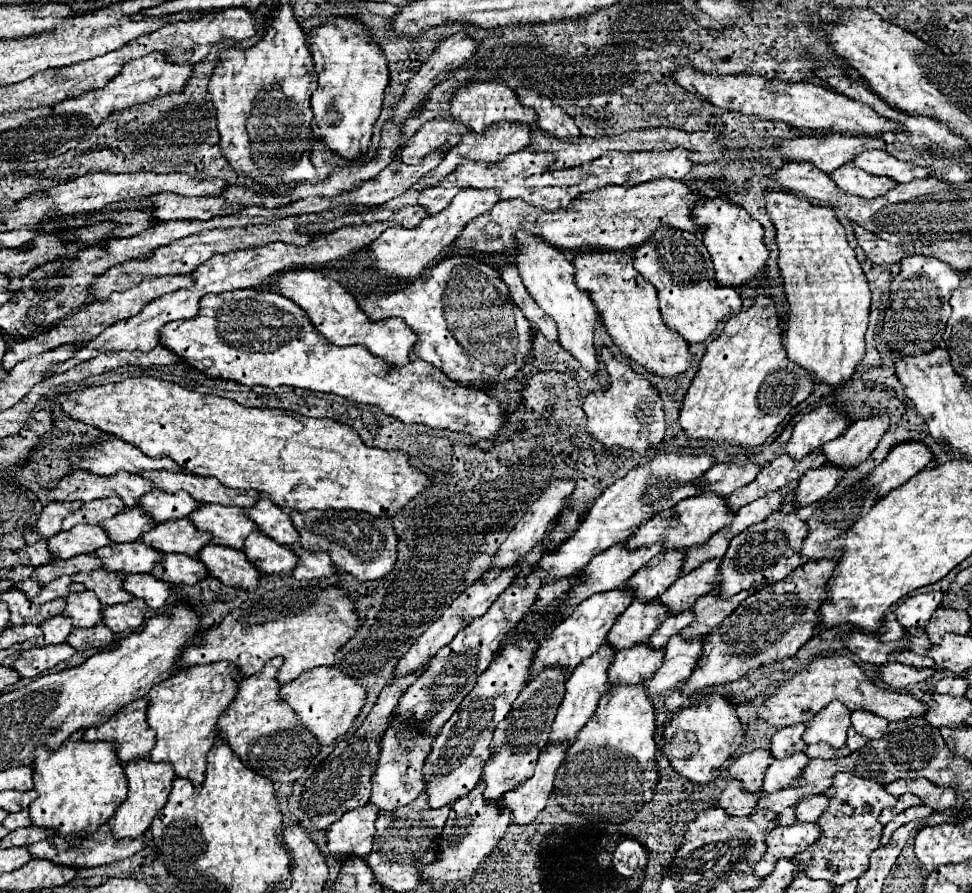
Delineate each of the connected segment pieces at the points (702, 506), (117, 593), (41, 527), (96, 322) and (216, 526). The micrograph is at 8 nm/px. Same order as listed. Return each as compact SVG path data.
M700 494L700 496L694 496L694 498L686 498L686 500L678 502L676 506L672 506L672 508L652 516L644 524L640 524L636 534L628 536L626 546L630 550L638 550L642 546L660 544L662 552L686 550L690 546L708 542L708 538L714 532L718 532L720 528L724 528L724 526L728 526L732 522L732 516L734 516L734 512L728 512L728 506L724 504L724 498L720 498L716 494Z
M100 568L88 574L84 572L76 574L72 576L72 580L82 582L88 590L94 590L104 606L112 606L112 604L124 604L124 602L134 600L134 596L122 588L124 576L126 576L124 572L108 572Z
M52 502L52 504L48 504L42 512L42 518L36 522L36 526L32 530L28 530L28 534L36 532L40 538L50 538L50 536L58 534L62 530L62 520L70 512L78 510L80 506L82 506L80 502Z
M168 274L168 276L158 276L158 278L146 278L142 280L138 286L130 288L130 290L124 290L124 292L112 292L106 300L102 302L90 302L86 306L82 306L76 314L72 314L70 318L64 318L62 322L58 322L52 330L40 334L40 336L34 336L30 340L24 340L24 342L16 342L8 348L6 356L4 356L4 368L14 368L20 360L26 360L26 358L32 358L36 354L42 354L46 350L52 350L56 346L62 346L62 344L70 344L70 342L76 342L76 340L92 340L96 338L98 334L102 334L108 326L112 326L114 322L120 322L120 320L126 320L130 316L136 316L150 300L156 300L160 298L162 294L168 294L168 292L176 292L180 288L190 288L192 286L192 274Z
M204 504L202 510L196 510L190 516L192 524L198 524L200 530L212 532L214 544L224 544L234 550L244 550L246 538L260 530L256 522L252 522L244 508L238 506L218 506L218 504Z

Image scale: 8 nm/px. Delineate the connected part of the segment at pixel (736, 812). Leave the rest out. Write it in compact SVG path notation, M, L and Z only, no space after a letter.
M732 780L726 790L718 798L718 806L722 806L732 816L748 816L754 812L756 802L764 796L762 790L746 792L738 780Z

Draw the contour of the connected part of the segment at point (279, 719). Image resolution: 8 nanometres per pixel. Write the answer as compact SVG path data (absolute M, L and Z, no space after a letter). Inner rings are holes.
M272 658L258 674L242 678L234 700L218 718L216 726L220 740L230 744L232 752L246 768L270 782L292 782L304 772L312 756L318 754L318 744L308 736L308 732L304 732L304 728L300 728L296 714L278 696L280 686L276 684L276 668L280 668L280 664L282 660Z

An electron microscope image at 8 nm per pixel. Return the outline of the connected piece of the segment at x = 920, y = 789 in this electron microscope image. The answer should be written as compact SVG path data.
M918 778L918 780L896 780L896 782L888 784L888 792L892 792L894 796L900 796L904 792L912 792L924 804L932 806L938 812L950 810L956 804L956 792L952 788L936 786L934 782L924 780L924 778Z

